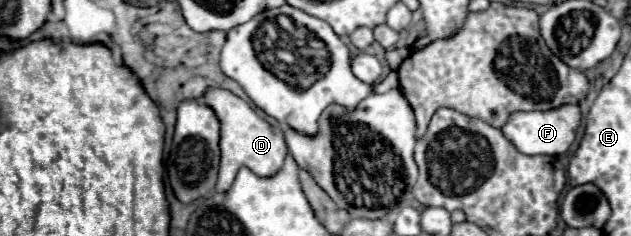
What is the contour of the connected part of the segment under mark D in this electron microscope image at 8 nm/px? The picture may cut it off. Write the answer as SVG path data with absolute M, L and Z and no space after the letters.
M206 88L204 96L200 100L208 108L214 108L214 114L220 120L220 152L222 152L222 160L220 160L220 174L218 174L218 182L216 182L218 192L226 192L232 186L234 176L236 176L240 166L250 168L258 176L272 176L272 174L276 174L280 170L280 166L284 164L284 158L288 154L286 142L284 142L284 132L280 128L274 128L264 118L260 118L248 106L248 102L244 102L242 98L238 98L230 90Z

